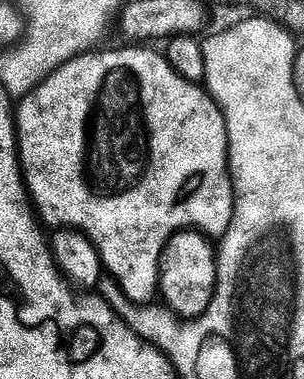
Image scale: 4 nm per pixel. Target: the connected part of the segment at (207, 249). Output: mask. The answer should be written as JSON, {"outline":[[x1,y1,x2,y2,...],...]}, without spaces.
{"outline":[[194,230,178,231,159,258,159,289,162,302,182,320,192,320,208,309,219,281,217,251,208,236]]}

